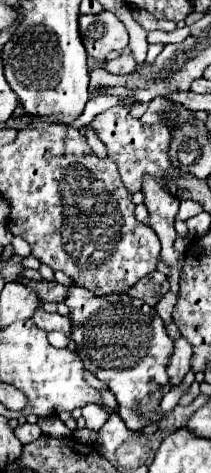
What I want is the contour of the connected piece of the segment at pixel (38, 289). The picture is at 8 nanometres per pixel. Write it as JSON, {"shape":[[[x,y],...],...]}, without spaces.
{"shape":[[[18,276],[16,282],[24,284],[26,288],[30,288],[32,292],[38,294],[38,300],[44,304],[44,302],[62,302],[64,300],[64,294],[66,294],[66,286],[64,284],[58,284],[58,282],[36,282],[36,280],[28,280],[28,278],[22,278]]]}

